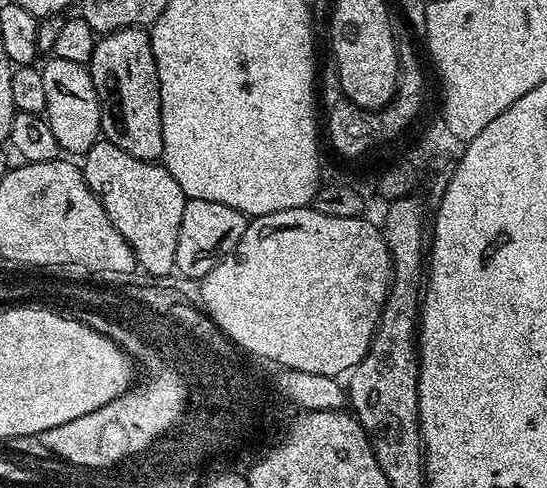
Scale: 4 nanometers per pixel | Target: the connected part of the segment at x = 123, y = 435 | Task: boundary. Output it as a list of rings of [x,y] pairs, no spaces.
[[[90,318],[86,322],[95,332],[110,337],[131,359],[137,360],[138,364],[144,364],[149,374],[148,381],[137,383],[117,399],[112,399],[98,410],[92,410],[90,414],[82,414],[61,426],[50,427],[40,433],[39,440],[49,455],[56,455],[63,463],[80,468],[110,469],[148,452],[178,426],[176,418],[184,404],[182,398],[186,396],[186,384],[180,374],[186,372],[177,371],[171,364],[172,369],[159,347],[143,343],[137,336],[125,332],[119,326],[98,318]]]

